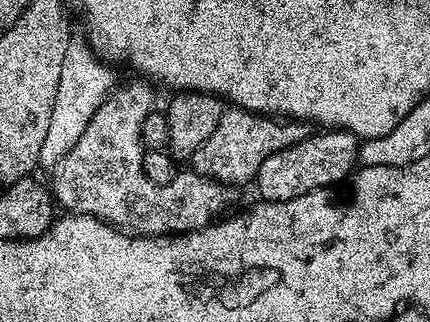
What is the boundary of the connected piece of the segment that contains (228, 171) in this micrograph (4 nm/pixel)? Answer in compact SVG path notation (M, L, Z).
M226 108L220 116L220 124L216 124L216 132L196 148L192 170L229 188L242 186L245 182L253 183L260 172L260 164L264 164L268 156L284 152L284 148L292 148L292 144L300 144L300 140L309 138L311 133L311 123L299 122L297 118L279 118L241 108Z

